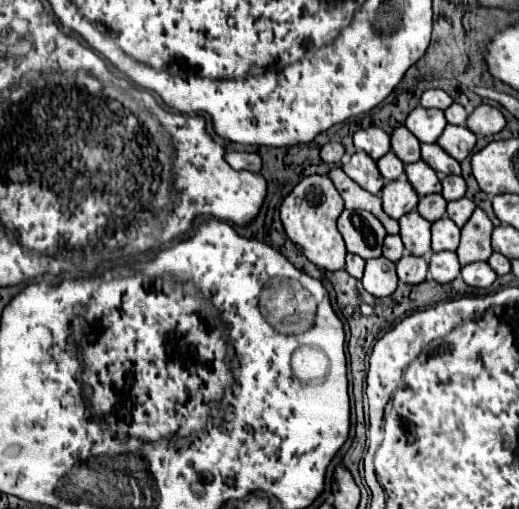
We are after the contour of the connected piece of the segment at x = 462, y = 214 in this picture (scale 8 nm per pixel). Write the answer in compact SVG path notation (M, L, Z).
M463 197L461 201L453 201L453 203L447 203L447 215L449 219L457 225L457 227L463 227L465 221L473 215L475 211L475 203L467 197Z

